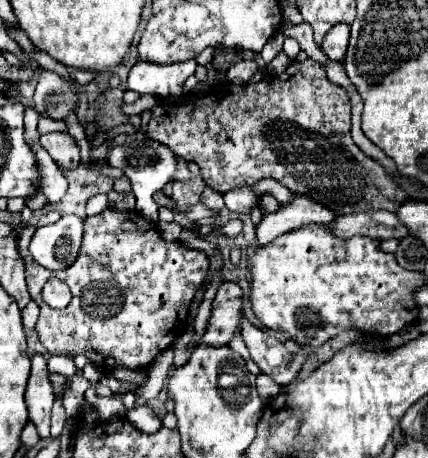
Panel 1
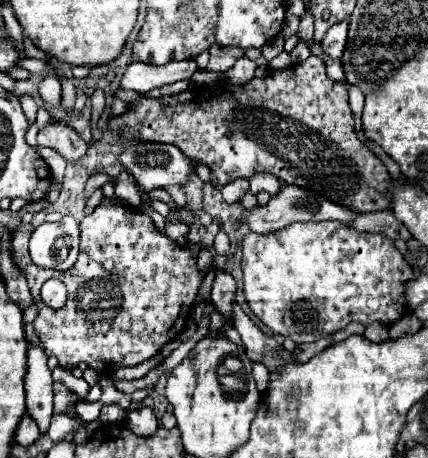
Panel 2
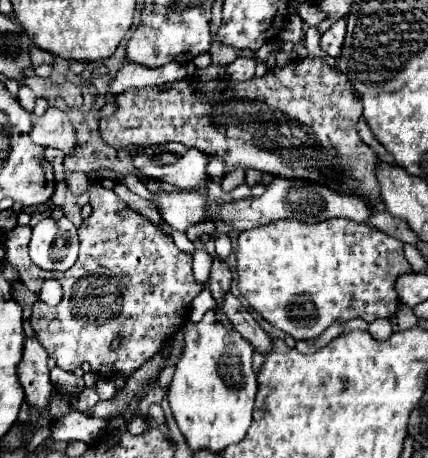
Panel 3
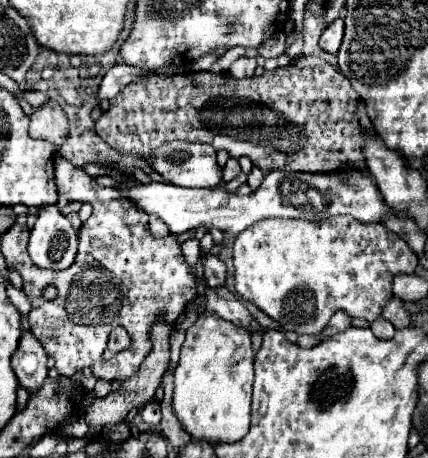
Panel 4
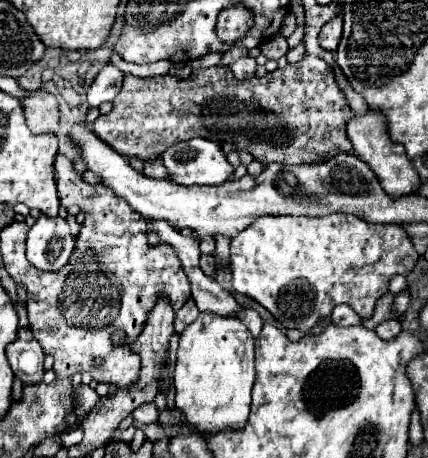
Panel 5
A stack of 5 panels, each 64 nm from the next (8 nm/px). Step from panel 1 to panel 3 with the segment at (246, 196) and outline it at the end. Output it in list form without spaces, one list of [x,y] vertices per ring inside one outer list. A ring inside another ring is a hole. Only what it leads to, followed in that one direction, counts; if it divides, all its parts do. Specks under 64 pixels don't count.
[[[234,168],[234,170],[226,172],[226,176],[222,178],[222,188],[224,188],[224,190],[232,190],[232,188],[238,186],[240,182],[244,182],[244,170]]]

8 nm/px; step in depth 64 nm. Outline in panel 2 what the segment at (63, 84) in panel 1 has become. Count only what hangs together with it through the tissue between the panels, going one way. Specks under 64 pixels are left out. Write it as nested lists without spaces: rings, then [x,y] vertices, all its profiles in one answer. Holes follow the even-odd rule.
[[[46,74],[44,80],[40,82],[40,96],[42,96],[44,100],[48,100],[50,104],[58,104],[58,102],[60,102],[60,94],[62,94],[60,80],[58,80],[56,76]]]

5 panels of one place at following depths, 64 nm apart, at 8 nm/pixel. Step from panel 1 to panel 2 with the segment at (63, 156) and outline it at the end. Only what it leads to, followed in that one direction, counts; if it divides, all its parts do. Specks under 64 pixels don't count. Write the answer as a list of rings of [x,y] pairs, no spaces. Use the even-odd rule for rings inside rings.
[[[54,120],[38,130],[38,146],[48,146],[58,150],[68,162],[78,160],[86,152],[86,142],[76,134],[76,130],[66,120]]]

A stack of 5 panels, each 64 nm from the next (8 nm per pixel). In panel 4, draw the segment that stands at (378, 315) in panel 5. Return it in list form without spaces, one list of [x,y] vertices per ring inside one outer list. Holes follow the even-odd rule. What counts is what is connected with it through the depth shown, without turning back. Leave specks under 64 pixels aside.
[[[392,296],[386,306],[382,308],[380,318],[386,318],[388,322],[392,322],[396,328],[406,328],[410,324],[410,314],[404,310],[404,304],[398,296]]]

